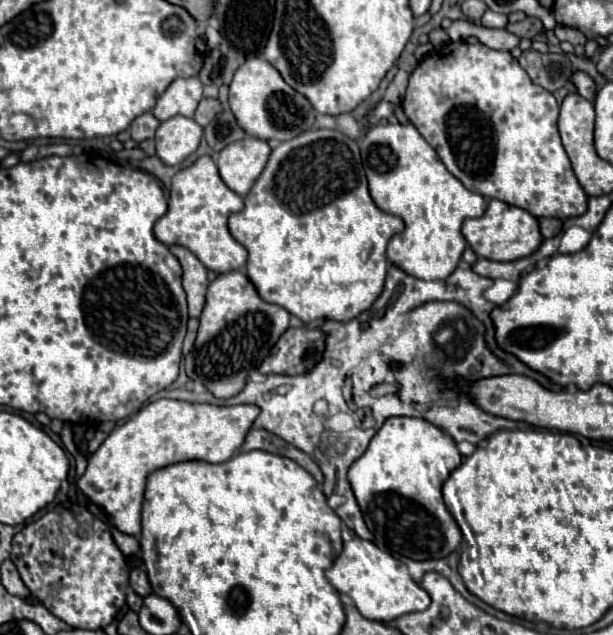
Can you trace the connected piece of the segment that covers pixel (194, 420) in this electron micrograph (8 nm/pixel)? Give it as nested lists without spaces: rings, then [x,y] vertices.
[[[167,398],[149,402],[105,438],[89,458],[87,470],[79,478],[77,488],[103,508],[111,528],[137,538],[141,532],[141,502],[147,476],[157,468],[177,462],[227,462],[241,448],[245,432],[249,432],[257,416],[259,408],[253,404],[217,408],[213,404],[191,404]]]

